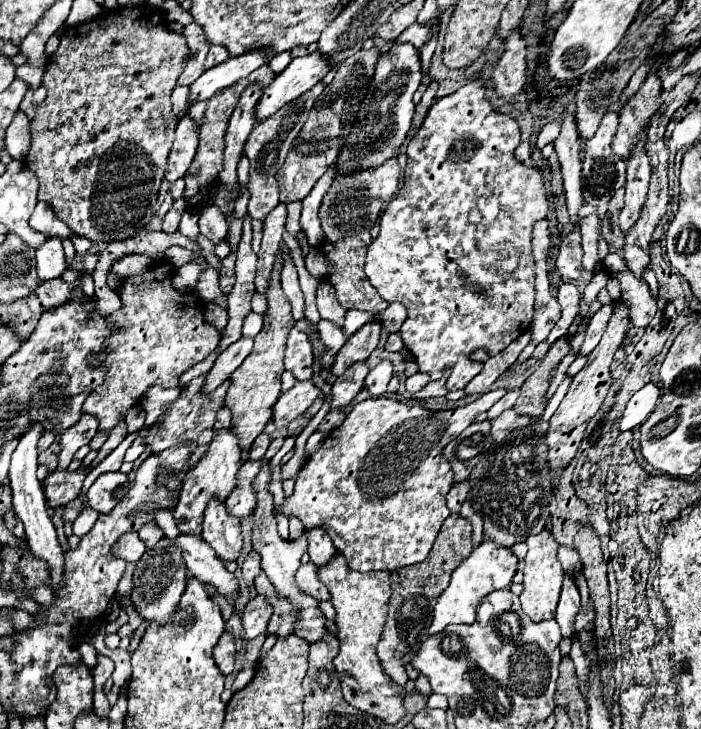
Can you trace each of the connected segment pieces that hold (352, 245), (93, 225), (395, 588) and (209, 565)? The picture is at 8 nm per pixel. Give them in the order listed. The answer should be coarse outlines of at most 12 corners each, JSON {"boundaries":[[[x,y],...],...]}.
{"boundaries":[[[396,158],[334,180],[320,206],[326,280],[342,306],[382,314],[364,244],[398,190]],[[158,8],[66,28],[26,166],[92,242],[150,220],[190,48]],[[444,520],[428,558],[390,574],[378,642],[386,674],[408,682],[404,654],[428,638],[436,598],[472,552],[472,526]],[[194,534],[166,538],[182,550],[192,576],[214,584],[226,598],[238,596],[238,580]]]}

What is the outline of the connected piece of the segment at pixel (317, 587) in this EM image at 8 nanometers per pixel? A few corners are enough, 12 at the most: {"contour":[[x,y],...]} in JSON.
{"contour":[[312,562],[302,564],[294,582],[304,594],[328,600],[326,586],[316,578]]}

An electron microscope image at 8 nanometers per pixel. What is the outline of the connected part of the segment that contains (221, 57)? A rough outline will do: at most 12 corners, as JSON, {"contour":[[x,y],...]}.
{"contour":[[210,46],[206,68],[218,66],[228,60],[224,46]]}

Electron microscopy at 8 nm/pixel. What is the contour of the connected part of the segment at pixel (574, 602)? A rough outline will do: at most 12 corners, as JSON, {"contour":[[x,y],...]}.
{"contour":[[564,574],[556,622],[562,636],[574,638],[574,618],[580,592],[570,574]]}

